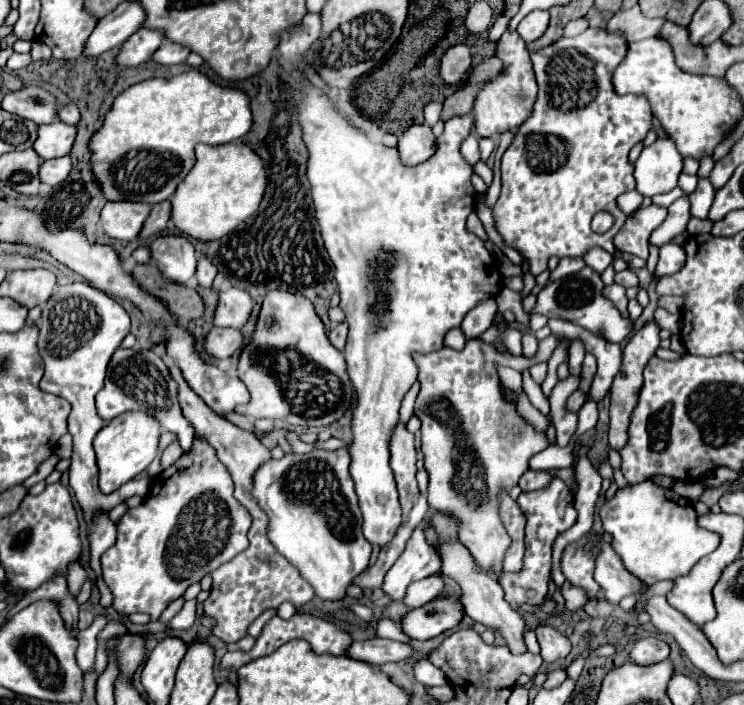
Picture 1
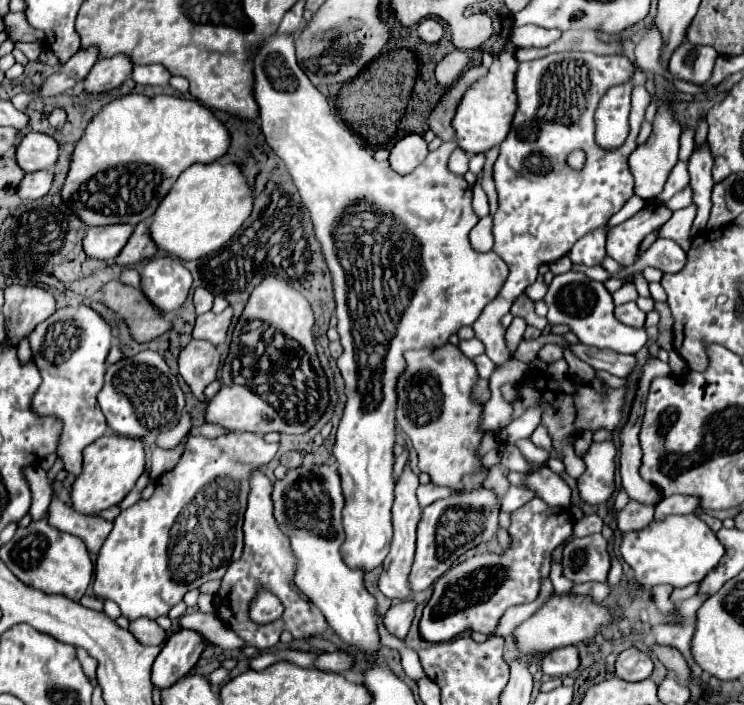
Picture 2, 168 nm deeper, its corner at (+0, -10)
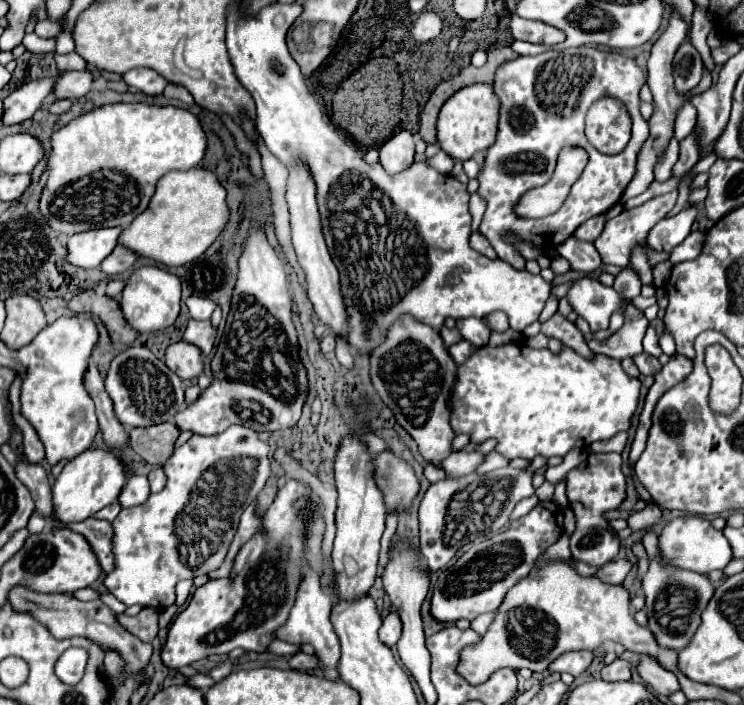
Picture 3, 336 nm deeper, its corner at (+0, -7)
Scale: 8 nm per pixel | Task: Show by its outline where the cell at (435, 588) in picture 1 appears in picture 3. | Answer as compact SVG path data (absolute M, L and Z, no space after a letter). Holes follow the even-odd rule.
M390 611L384 617L384 623L380 627L380 641L386 643L388 647L394 647L398 643L402 635L402 623L400 623L400 615L396 611Z

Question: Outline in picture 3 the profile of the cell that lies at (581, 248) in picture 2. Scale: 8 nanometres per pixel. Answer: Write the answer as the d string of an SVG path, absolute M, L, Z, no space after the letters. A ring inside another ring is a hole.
M596 215L588 221L584 221L576 231L574 231L574 237L580 239L580 241L590 241L594 243L598 239L598 235L602 233L604 229L604 223L606 223L606 217L604 215Z

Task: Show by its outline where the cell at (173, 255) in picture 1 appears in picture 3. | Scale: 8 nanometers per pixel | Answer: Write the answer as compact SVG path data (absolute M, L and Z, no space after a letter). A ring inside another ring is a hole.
M144 265L144 267L138 267L128 279L122 291L120 305L122 305L124 317L128 317L128 323L138 333L148 333L148 331L170 327L176 321L180 313L180 297L182 297L182 285L178 275L166 271L160 265Z

